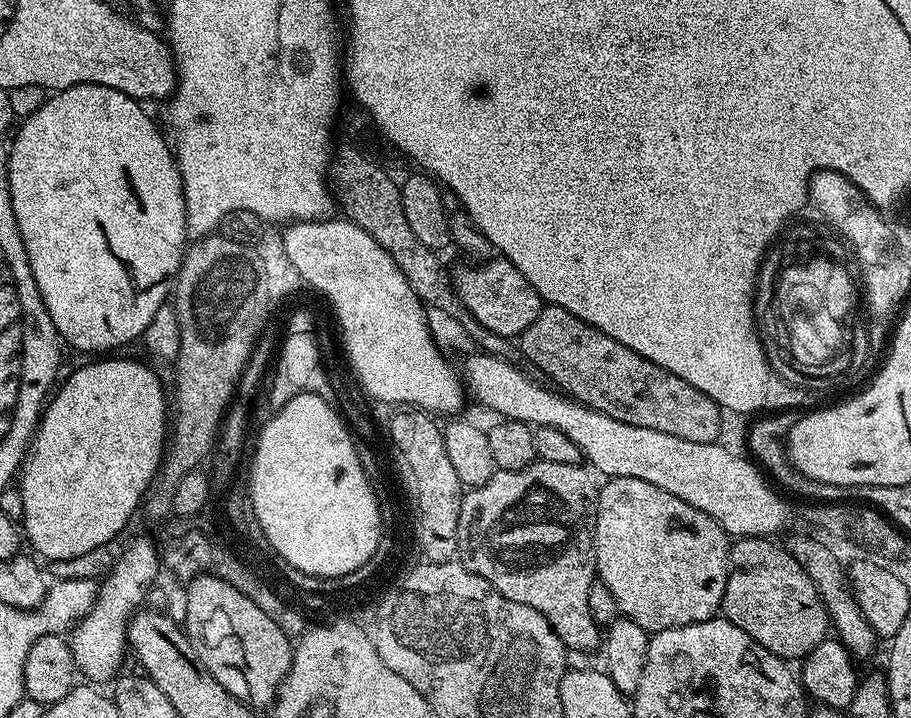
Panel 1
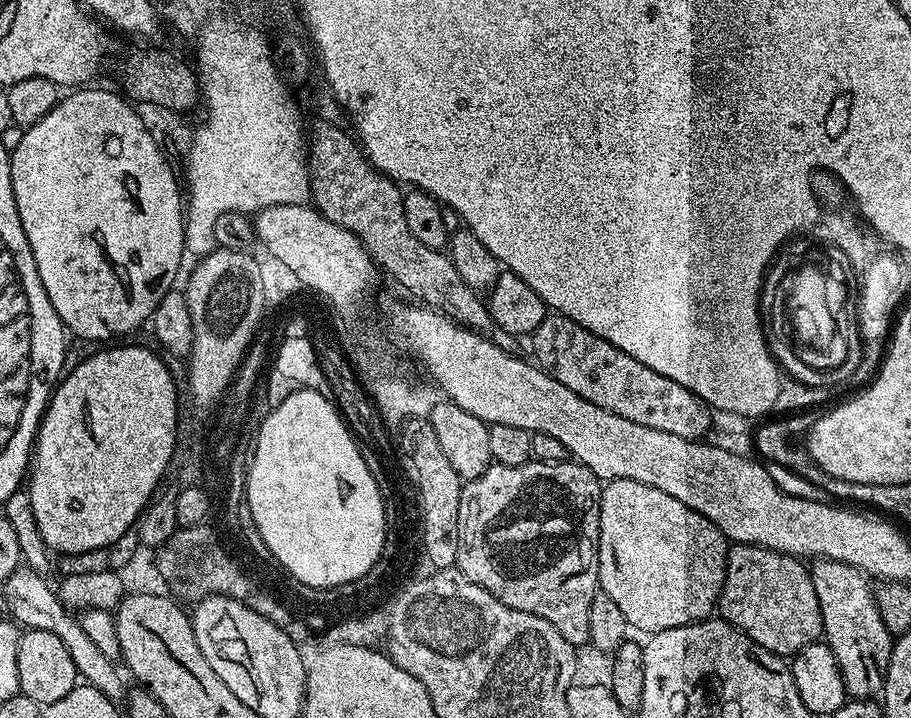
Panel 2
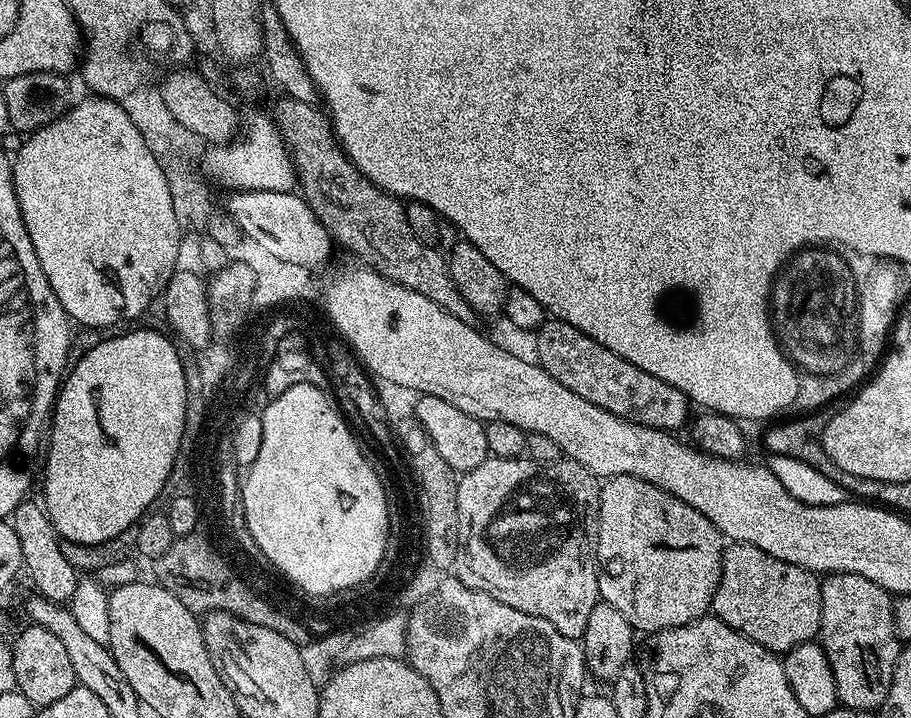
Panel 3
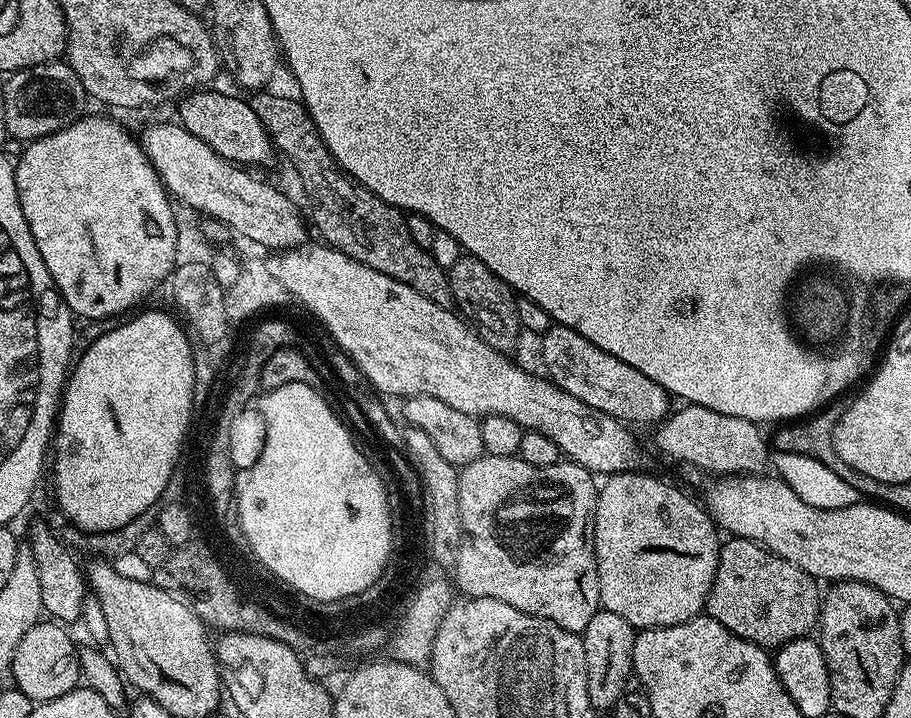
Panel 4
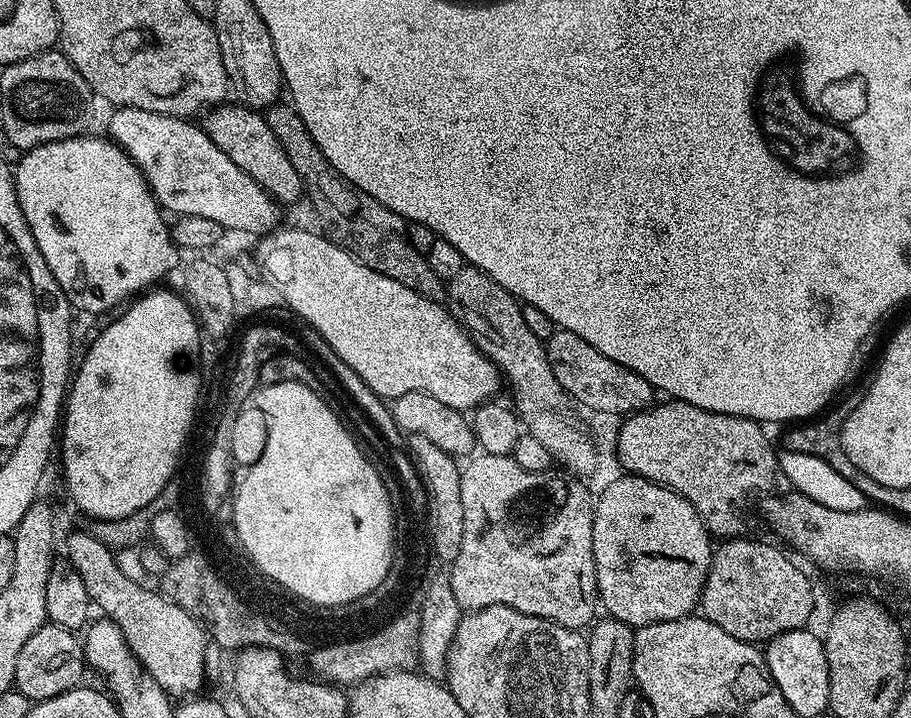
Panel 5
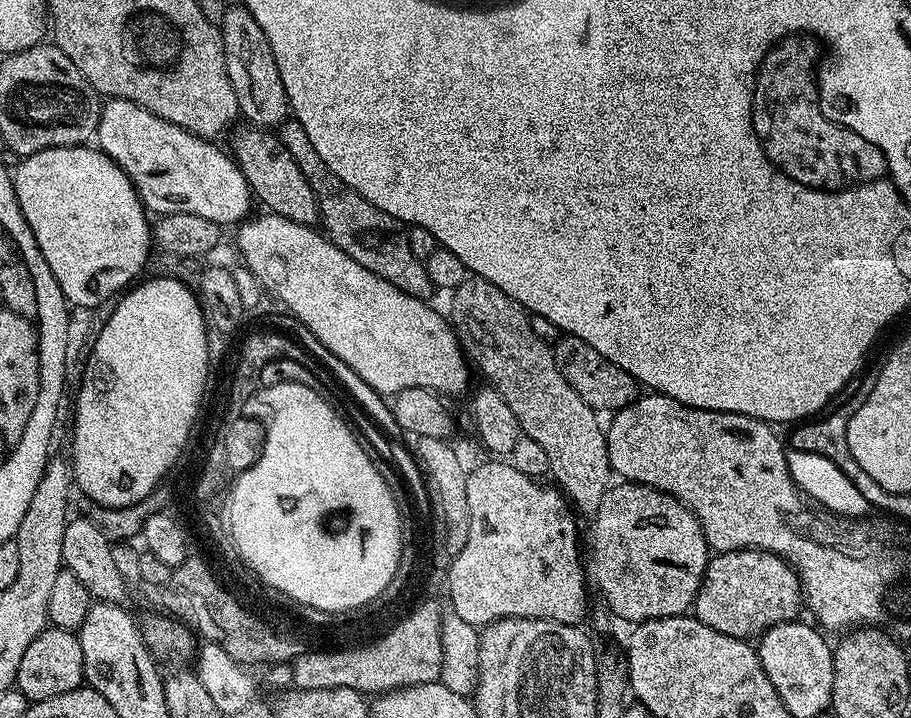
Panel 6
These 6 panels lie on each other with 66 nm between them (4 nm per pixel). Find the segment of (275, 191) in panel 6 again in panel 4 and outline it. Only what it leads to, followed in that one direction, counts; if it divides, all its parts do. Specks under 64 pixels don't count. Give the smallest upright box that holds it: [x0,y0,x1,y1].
[179,90,274,166]

